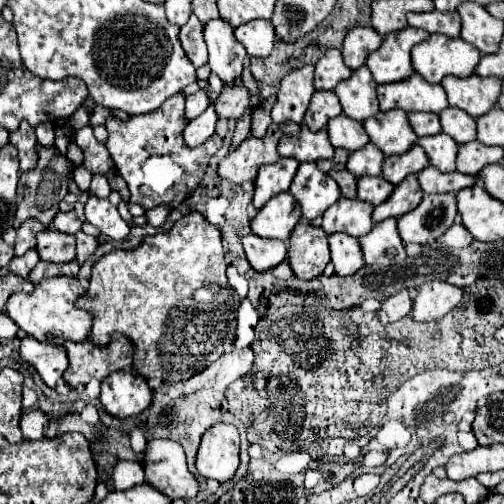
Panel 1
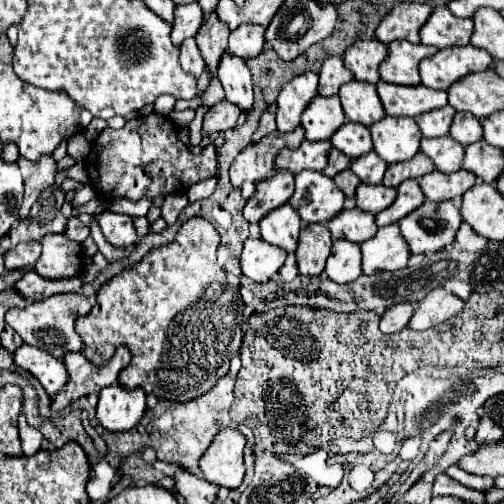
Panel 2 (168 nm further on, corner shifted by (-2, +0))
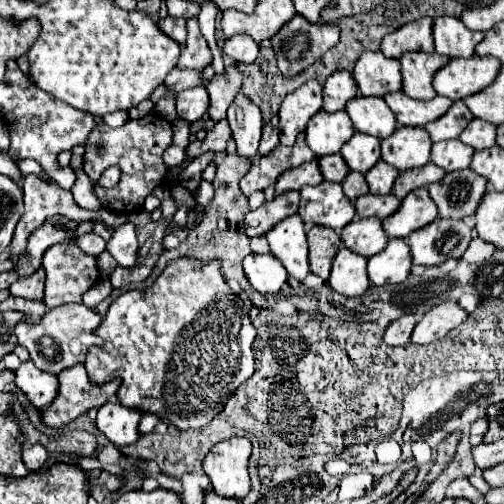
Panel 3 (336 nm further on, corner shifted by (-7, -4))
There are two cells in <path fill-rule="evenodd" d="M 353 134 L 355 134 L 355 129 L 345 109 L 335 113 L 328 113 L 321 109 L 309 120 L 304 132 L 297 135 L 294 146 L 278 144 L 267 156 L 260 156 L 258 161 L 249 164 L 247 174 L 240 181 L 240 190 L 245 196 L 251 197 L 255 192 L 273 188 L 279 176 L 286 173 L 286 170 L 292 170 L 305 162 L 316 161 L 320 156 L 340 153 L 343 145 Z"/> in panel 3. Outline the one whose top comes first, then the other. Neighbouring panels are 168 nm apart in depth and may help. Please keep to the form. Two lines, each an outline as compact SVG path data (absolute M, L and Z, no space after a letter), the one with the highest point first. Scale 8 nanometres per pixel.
M321 109L309 120L304 134L307 146L320 157L340 153L355 129L345 109L335 113Z
M301 132L297 135L294 146L278 144L267 156L260 156L258 161L249 164L247 174L240 181L240 190L245 196L251 197L255 192L273 188L279 176L286 173L286 170L317 159L315 151L307 146L306 135Z

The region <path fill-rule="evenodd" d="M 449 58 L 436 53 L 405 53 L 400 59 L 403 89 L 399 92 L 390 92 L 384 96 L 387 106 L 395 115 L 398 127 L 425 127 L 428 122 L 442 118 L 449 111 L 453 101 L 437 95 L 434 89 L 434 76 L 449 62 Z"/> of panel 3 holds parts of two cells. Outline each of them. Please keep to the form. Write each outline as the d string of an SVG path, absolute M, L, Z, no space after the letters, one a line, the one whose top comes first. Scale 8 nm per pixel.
M405 53L399 60L403 78L402 92L414 100L435 98L437 92L434 89L434 76L449 60L436 53Z
M402 91L390 92L384 99L395 115L398 127L425 127L428 122L442 118L453 105L453 101L441 95L431 100L414 100Z

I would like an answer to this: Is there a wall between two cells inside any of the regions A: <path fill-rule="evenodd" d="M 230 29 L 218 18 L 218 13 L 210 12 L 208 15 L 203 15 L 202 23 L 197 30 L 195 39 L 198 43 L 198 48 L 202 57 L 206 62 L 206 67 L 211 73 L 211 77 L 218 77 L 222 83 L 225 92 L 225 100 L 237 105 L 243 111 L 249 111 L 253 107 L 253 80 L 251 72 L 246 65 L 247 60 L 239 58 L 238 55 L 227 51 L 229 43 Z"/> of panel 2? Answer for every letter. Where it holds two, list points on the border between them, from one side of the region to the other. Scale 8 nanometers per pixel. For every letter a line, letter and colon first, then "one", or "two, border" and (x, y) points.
A: two, border (226, 51), (218, 58), (217, 76)

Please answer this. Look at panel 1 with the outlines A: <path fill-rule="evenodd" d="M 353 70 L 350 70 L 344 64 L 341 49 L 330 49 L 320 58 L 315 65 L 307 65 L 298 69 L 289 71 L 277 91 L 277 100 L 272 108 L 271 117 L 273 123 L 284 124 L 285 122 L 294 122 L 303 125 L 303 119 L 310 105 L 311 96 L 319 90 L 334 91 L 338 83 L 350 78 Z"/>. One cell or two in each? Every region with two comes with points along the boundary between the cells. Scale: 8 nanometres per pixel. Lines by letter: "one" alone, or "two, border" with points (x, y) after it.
A: two, border (315, 65), (313, 86), (317, 90)

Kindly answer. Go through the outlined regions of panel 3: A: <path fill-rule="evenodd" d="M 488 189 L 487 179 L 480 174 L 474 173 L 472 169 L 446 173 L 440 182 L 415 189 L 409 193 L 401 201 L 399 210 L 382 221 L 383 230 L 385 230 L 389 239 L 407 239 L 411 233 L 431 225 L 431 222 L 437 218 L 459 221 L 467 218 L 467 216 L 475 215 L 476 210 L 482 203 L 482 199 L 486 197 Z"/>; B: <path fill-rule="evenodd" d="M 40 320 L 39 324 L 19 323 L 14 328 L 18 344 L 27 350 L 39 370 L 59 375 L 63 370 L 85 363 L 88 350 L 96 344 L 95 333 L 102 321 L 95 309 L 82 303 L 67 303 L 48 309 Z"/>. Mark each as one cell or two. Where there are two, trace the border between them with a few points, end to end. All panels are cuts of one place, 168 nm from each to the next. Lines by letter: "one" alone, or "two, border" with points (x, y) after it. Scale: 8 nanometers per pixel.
A: two, border (428, 187), (428, 194), (437, 208), (438, 217)
B: one

